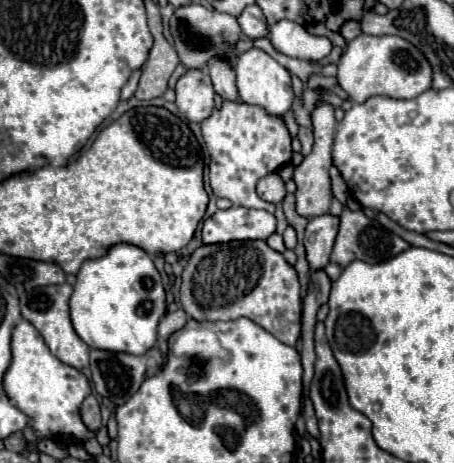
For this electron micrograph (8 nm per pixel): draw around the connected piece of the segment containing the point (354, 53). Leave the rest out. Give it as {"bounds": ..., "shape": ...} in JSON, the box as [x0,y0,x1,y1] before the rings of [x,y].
{"bounds":[337,34,431,104],"shape":[[[359,34],[347,44],[337,64],[337,82],[357,104],[363,104],[371,96],[405,100],[431,88],[431,66],[413,44],[399,36]]]}

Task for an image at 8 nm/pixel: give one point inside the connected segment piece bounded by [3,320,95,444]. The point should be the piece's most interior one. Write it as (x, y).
(50, 393)

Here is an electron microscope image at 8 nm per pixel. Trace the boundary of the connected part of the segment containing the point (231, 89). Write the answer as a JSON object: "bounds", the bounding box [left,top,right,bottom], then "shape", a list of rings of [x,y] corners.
{"bounds":[207,56,237,100],"shape":[[[213,56],[207,62],[207,70],[211,76],[211,82],[215,86],[215,92],[221,94],[225,100],[237,100],[237,86],[235,86],[235,70],[229,62],[229,58]]]}

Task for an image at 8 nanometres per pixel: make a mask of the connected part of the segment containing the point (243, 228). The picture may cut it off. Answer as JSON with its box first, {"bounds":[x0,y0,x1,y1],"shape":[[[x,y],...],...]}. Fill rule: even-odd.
{"bounds":[203,206,277,242],"shape":[[[231,206],[229,210],[217,210],[203,224],[203,242],[231,242],[231,240],[267,240],[275,232],[277,220],[267,210],[253,210],[243,206]]]}

